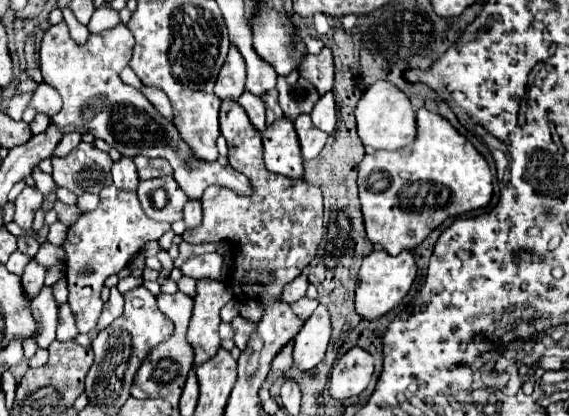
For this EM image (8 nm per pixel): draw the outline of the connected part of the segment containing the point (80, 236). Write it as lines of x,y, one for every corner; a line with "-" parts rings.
115,185
101,191
101,203
95,211
83,213
75,225
69,227
65,249
67,265
67,285
69,285
69,305
77,321
79,333
93,333
97,329
103,301
101,289
109,275
119,273
133,255
141,251
147,241
157,241
171,227
167,223
157,223
145,217
137,193
123,193

